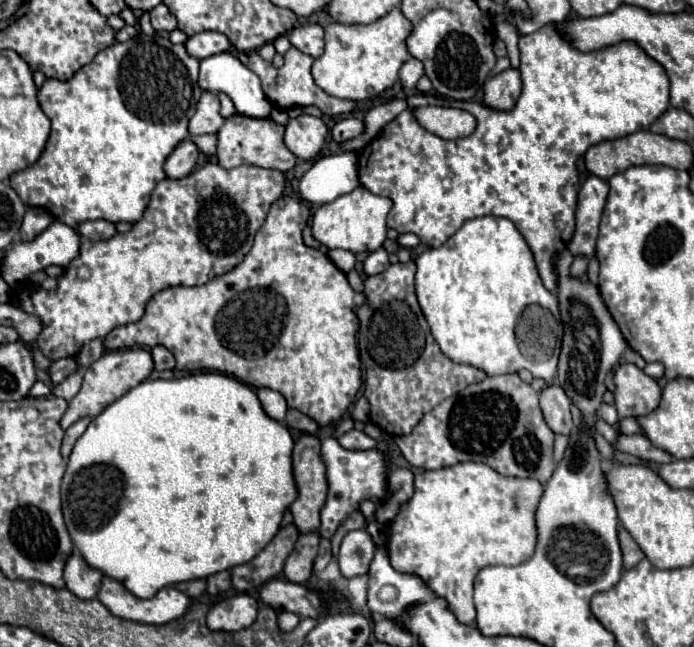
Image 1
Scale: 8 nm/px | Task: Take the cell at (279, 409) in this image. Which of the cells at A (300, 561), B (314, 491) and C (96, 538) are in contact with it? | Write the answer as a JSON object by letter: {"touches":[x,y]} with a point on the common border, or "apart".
{"A":"apart","B":"apart","C":{"touches":[265,410]}}

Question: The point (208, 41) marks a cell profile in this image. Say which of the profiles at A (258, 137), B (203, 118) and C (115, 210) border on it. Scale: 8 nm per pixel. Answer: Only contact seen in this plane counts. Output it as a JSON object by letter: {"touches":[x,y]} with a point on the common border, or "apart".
{"A":"apart","B":"apart","C":{"touches":[190,54]}}

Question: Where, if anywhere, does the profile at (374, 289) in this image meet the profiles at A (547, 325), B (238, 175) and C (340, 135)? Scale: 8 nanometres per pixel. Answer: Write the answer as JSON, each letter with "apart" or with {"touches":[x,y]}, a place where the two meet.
{"A":{"touches":[433,334]},"B":"apart","C":"apart"}

